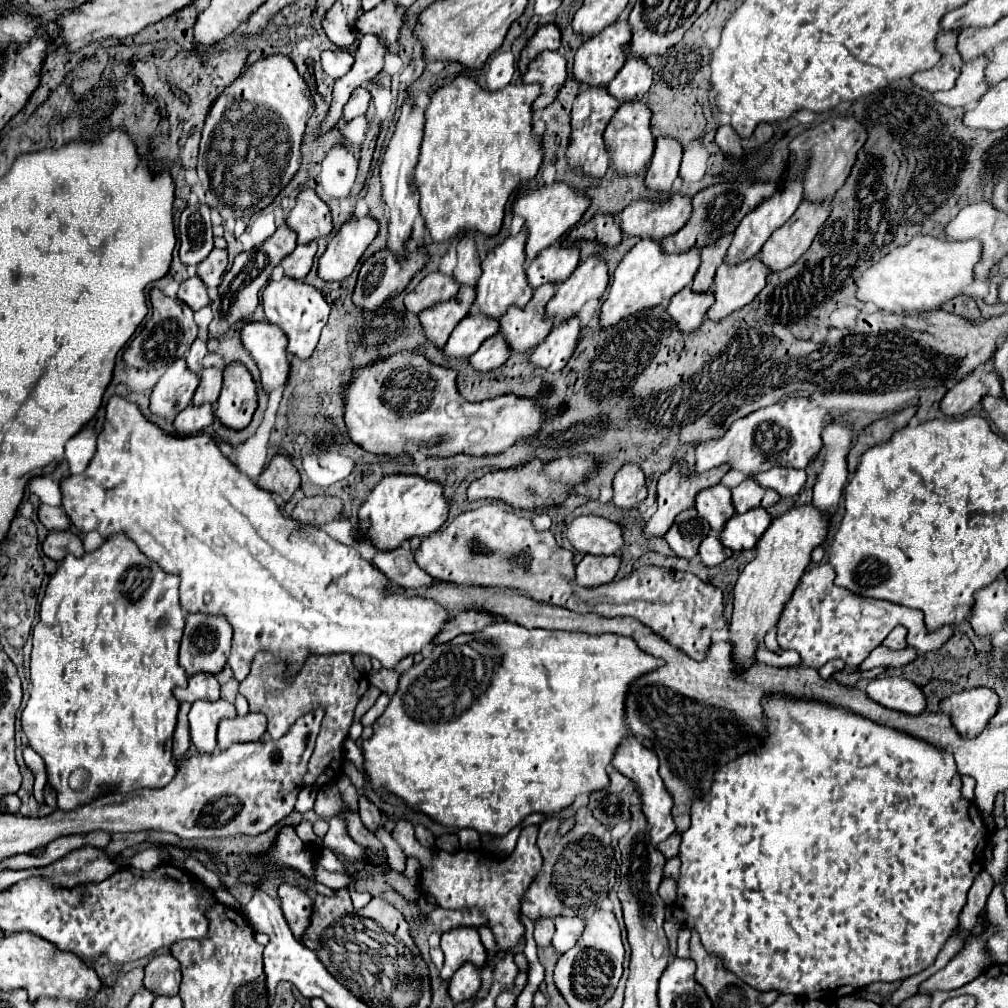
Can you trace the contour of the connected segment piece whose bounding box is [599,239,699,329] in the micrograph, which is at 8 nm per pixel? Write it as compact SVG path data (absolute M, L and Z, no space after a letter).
M641 239L617 265L613 273L613 283L609 287L607 301L601 307L601 317L599 317L599 327L609 329L617 325L623 317L641 313L645 309L661 305L665 299L671 295L679 293L687 285L691 285L695 273L699 269L699 249L693 249L689 253L679 253L679 255L669 255L663 253L659 243L653 239Z

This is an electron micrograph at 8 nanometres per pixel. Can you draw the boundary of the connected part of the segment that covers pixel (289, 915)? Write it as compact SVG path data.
M283 883L279 887L279 901L281 901L283 915L285 915L291 931L293 931L293 935L301 941L305 929L311 923L311 915L313 915L311 897L305 891L301 891L299 887Z

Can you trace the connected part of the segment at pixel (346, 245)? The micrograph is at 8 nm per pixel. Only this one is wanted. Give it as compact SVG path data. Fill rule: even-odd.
M373 217L347 221L333 239L329 239L327 251L319 257L319 277L323 281L347 279L365 249L377 235L377 221Z

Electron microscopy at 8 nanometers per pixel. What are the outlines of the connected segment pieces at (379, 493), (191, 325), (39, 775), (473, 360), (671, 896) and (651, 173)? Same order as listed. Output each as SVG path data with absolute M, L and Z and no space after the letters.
M387 475L369 493L357 517L369 523L361 543L373 545L377 551L393 551L411 537L427 537L437 531L447 521L447 501L443 499L441 485L433 481L425 481L419 475Z
M153 287L149 291L151 297L151 317L143 325L143 329L133 337L133 341L125 347L123 361L127 367L135 369L161 369L169 363L185 357L193 341L197 339L197 323L193 321L193 309L185 305L179 297L167 297L163 291Z
M27 747L27 749L23 751L23 757L25 757L25 763L27 763L29 771L31 771L33 777L35 777L35 789L43 789L45 783L47 783L47 777L45 777L45 763L43 763L43 759L41 759L31 747Z
M493 335L481 343L481 347L469 357L469 363L475 371L489 373L491 369L497 369L499 365L503 365L507 357L509 357L509 351L505 351L505 343L501 343L501 339Z
M663 879L659 885L659 897L667 903L673 905L675 897L677 897L677 883L673 879Z
M657 139L651 165L645 175L645 185L659 193L669 193L679 175L683 147L675 139Z

